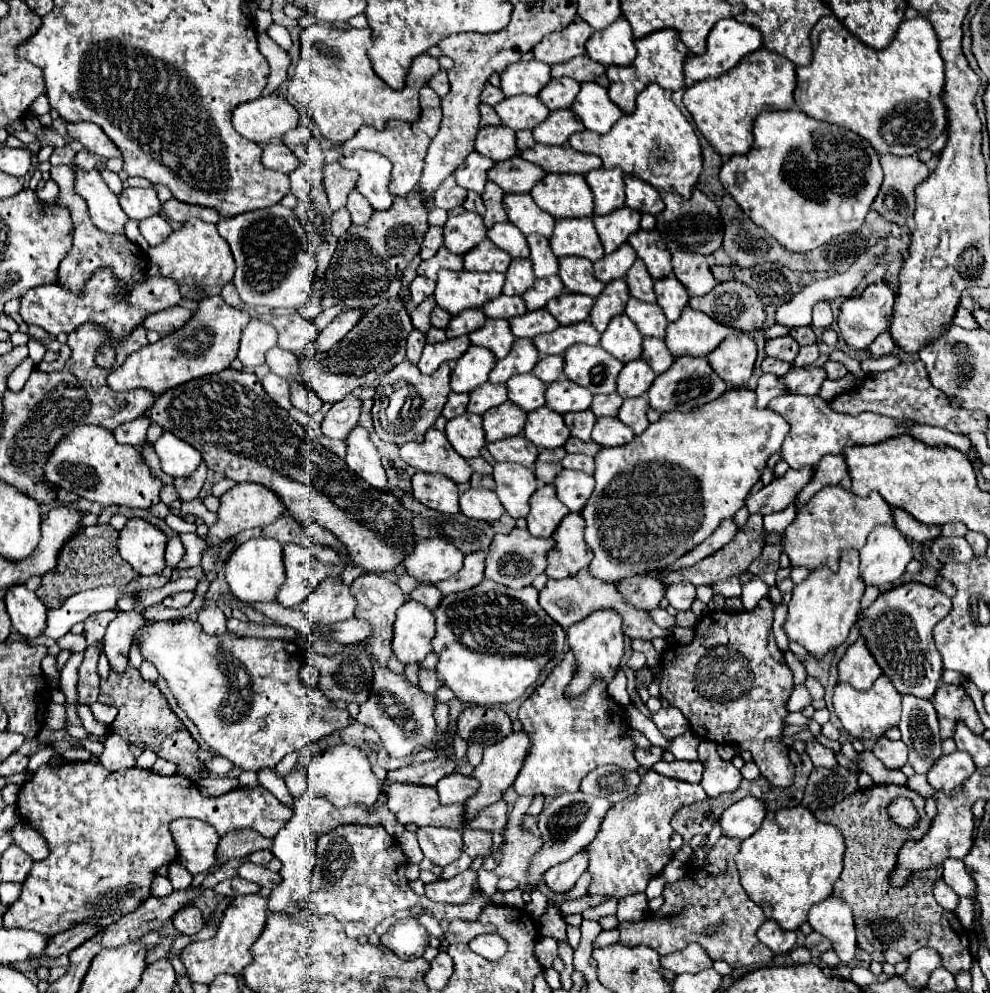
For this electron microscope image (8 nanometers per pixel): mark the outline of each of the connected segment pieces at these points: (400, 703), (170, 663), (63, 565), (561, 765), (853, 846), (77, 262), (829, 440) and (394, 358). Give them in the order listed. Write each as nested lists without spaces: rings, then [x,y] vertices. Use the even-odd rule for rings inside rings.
[[[372,661],[374,667],[374,681],[372,681],[372,693],[364,705],[360,705],[360,713],[356,717],[358,723],[364,723],[382,739],[382,745],[390,753],[390,757],[404,759],[412,755],[414,751],[422,747],[446,747],[448,741],[452,741],[452,735],[438,737],[436,735],[436,721],[434,721],[434,695],[428,695],[408,683],[404,675],[392,673],[388,667],[382,667],[380,663]]]
[[[158,621],[150,627],[142,627],[136,635],[140,641],[142,657],[156,665],[158,673],[168,681],[178,705],[198,727],[202,739],[212,747],[214,753],[228,757],[236,767],[244,771],[272,769],[276,763],[306,745],[320,741],[322,737],[344,729],[350,723],[346,709],[322,709],[314,707],[308,699],[308,689],[300,679],[300,667],[304,659],[300,647],[294,641],[280,639],[256,639],[236,637],[232,633],[206,635],[196,621]]]
[[[94,525],[94,527],[84,527],[76,537],[72,537],[60,557],[56,569],[48,571],[42,577],[42,585],[38,587],[36,595],[42,599],[42,603],[52,609],[60,607],[70,595],[86,589],[96,589],[104,585],[118,585],[124,587],[134,579],[134,569],[130,563],[120,559],[118,553],[118,537],[120,533],[112,525]]]
[[[570,653],[554,667],[550,677],[520,705],[518,719],[524,725],[524,731],[532,739],[530,753],[524,761],[522,771],[514,781],[514,789],[518,795],[542,795],[542,797],[558,797],[562,793],[572,793],[580,789],[580,781],[588,771],[594,771],[600,765],[616,763],[618,767],[636,771],[640,763],[634,757],[636,743],[630,737],[630,725],[624,709],[608,695],[604,683],[592,683],[584,695],[576,699],[568,699],[564,689],[568,681],[576,675],[576,659]],[[616,721],[624,727],[622,731],[608,731],[608,725]]]
[[[874,785],[870,789],[860,789],[848,799],[836,803],[832,809],[816,811],[816,819],[822,823],[834,825],[846,843],[844,853],[844,871],[840,879],[834,883],[836,897],[842,897],[852,913],[856,923],[856,937],[860,949],[866,953],[894,949],[908,957],[912,951],[920,947],[932,947],[942,955],[942,967],[950,973],[958,973],[960,969],[972,967],[970,941],[966,929],[960,925],[958,917],[952,911],[942,909],[934,895],[932,883],[942,877],[942,867],[928,867],[928,871],[916,871],[910,877],[910,883],[904,887],[892,887],[890,875],[898,865],[900,847],[906,841],[920,841],[932,823],[932,819],[924,811],[924,797],[916,791],[902,785]],[[894,797],[910,797],[920,813],[920,825],[916,831],[902,831],[886,817],[886,805]]]
[[[64,165],[62,167],[52,167],[50,177],[52,177],[52,181],[56,181],[56,185],[60,189],[60,193],[58,193],[60,195],[60,205],[70,211],[70,217],[74,221],[74,245],[72,245],[72,249],[68,251],[68,255],[64,257],[64,261],[58,267],[58,285],[62,285],[64,289],[68,289],[76,295],[82,295],[84,293],[84,283],[94,275],[96,269],[102,269],[102,267],[112,269],[116,279],[120,279],[124,285],[130,285],[132,281],[136,281],[136,283],[144,281],[146,279],[146,269],[148,269],[146,253],[136,243],[132,243],[126,235],[104,233],[92,223],[92,219],[88,215],[86,201],[80,195],[76,195],[76,191],[74,191],[72,169],[68,169]]]
[[[782,395],[770,401],[770,409],[778,411],[788,423],[790,433],[782,445],[782,457],[792,469],[800,469],[804,465],[816,467],[818,461],[832,453],[840,455],[846,447],[852,445],[874,445],[880,439],[896,435],[896,431],[904,429],[906,421],[896,421],[890,417],[882,417],[876,413],[860,413],[860,415],[844,415],[830,409],[830,403],[824,401],[820,395]]]
[[[400,297],[386,299],[364,311],[360,323],[334,347],[334,353],[316,353],[310,361],[300,361],[304,383],[308,383],[324,403],[338,403],[354,389],[374,383],[394,365],[402,363],[406,357],[406,339],[412,329],[408,305]]]

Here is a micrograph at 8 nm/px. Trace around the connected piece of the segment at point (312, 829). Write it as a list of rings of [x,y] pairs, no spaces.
[[[306,795],[294,801],[296,811],[292,815],[292,819],[286,823],[284,829],[280,829],[276,833],[276,837],[272,839],[272,853],[274,857],[278,857],[282,861],[282,885],[278,885],[268,901],[268,911],[276,913],[276,915],[288,915],[288,917],[296,917],[298,913],[298,901],[308,899],[310,895],[310,873],[312,867],[316,865],[316,843],[318,837],[334,831],[340,825],[348,825],[348,823],[366,823],[366,825],[382,825],[390,835],[398,837],[402,825],[396,823],[396,815],[392,815],[392,811],[382,805],[380,809],[368,813],[370,807],[344,807],[344,809],[334,809],[332,803],[326,803],[324,797],[314,797],[314,795]]]

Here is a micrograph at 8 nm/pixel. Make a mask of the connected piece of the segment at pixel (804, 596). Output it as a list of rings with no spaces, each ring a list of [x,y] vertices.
[[[844,551],[838,573],[832,573],[828,567],[818,567],[810,573],[806,581],[794,585],[792,589],[784,631],[790,641],[800,643],[818,661],[848,639],[850,629],[860,617],[860,599],[864,595],[864,583],[860,581],[858,565],[858,551]]]

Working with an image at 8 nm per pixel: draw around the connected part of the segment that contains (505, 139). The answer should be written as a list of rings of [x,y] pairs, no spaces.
[[[506,125],[482,127],[476,135],[476,151],[484,157],[490,157],[492,161],[510,159],[510,157],[518,155],[516,135]]]

